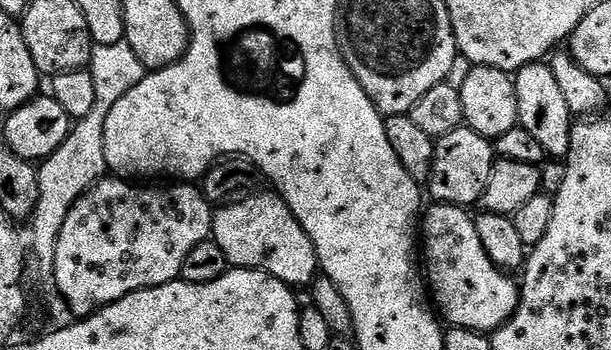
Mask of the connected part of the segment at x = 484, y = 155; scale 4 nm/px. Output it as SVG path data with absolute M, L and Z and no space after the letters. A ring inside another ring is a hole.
M466 124L446 132L446 136L435 139L432 171L426 183L426 190L432 193L433 203L445 202L448 206L475 207L486 192L490 180L490 168L496 163L497 153L493 143L471 130Z

